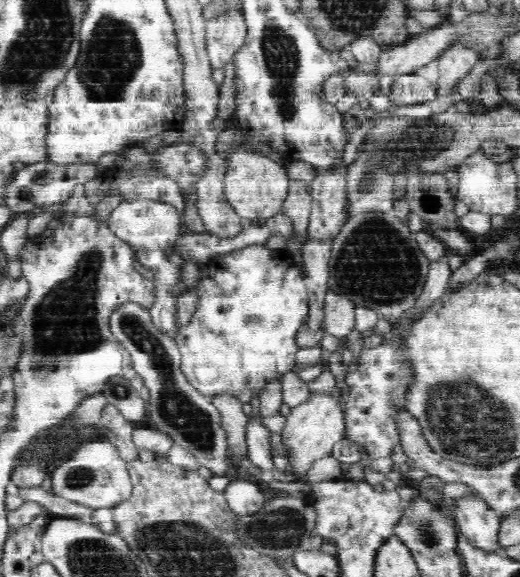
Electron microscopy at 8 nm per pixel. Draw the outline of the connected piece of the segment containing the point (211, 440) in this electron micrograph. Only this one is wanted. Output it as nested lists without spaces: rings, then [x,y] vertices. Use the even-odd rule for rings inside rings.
[[[135,302],[118,307],[112,313],[110,324],[112,334],[130,353],[132,366],[149,392],[146,400],[149,408],[145,418],[148,426],[166,433],[174,443],[182,445],[195,456],[200,465],[212,470],[213,475],[225,477],[230,462],[227,459],[227,442],[219,410],[211,398],[193,387],[183,374],[177,340],[157,329],[150,313]]]

